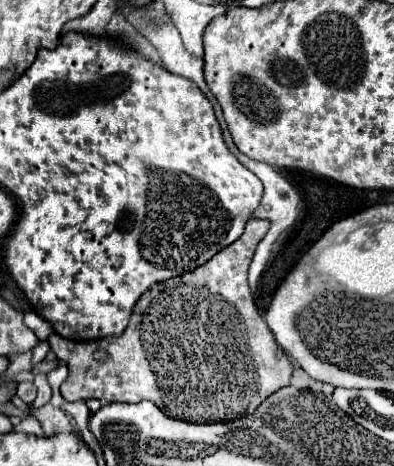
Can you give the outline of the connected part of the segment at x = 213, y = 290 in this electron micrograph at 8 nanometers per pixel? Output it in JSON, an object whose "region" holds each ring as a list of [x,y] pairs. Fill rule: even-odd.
{"region":[[[251,218],[245,226],[245,232],[243,236],[233,242],[229,248],[225,248],[225,252],[219,252],[217,256],[213,256],[213,260],[209,260],[207,264],[203,264],[201,268],[195,268],[193,272],[187,272],[183,276],[177,276],[177,278],[171,278],[171,280],[165,280],[165,282],[159,282],[159,284],[153,284],[141,298],[139,302],[135,304],[133,308],[133,316],[131,316],[131,322],[127,326],[127,330],[121,334],[121,336],[115,336],[115,338],[105,338],[105,340],[95,340],[95,342],[83,342],[83,340],[65,340],[61,336],[57,336],[55,332],[49,336],[49,344],[51,344],[51,350],[57,354],[59,360],[65,360],[67,362],[67,368],[69,368],[69,376],[67,380],[61,384],[61,394],[65,400],[69,402],[75,402],[75,400],[89,400],[89,398],[97,398],[97,400],[103,400],[103,402],[141,402],[141,400],[151,400],[163,414],[171,416],[171,418],[177,418],[177,420],[185,420],[185,422],[231,422],[231,420],[239,420],[247,414],[253,414],[255,408],[267,398],[271,396],[273,392],[277,392],[279,388],[285,388],[289,386],[289,380],[291,380],[291,372],[293,372],[293,366],[287,358],[287,354],[277,346],[275,342],[275,336],[273,332],[269,330],[267,322],[261,318],[257,306],[255,306],[255,300],[253,300],[253,294],[249,290],[249,282],[247,282],[247,270],[249,270],[249,264],[251,264],[251,258],[253,258],[253,252],[259,244],[259,240],[265,236],[265,232],[269,230],[269,220],[257,220],[257,218]],[[95,352],[107,352],[107,360],[105,358],[95,358]]]}

